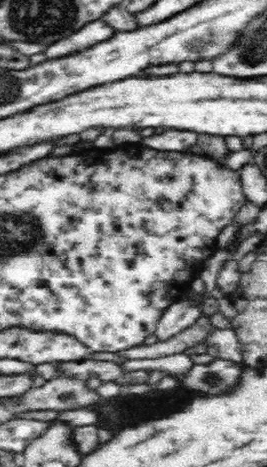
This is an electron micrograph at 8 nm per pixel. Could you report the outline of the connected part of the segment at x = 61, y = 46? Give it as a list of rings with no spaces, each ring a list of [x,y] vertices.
[[[102,18],[97,19],[88,22],[81,30],[73,32],[71,36],[67,36],[63,40],[57,40],[51,48],[45,50],[45,54],[47,54],[47,58],[61,58],[61,56],[67,56],[73,50],[109,40],[113,34],[115,34],[115,30],[112,26],[109,26]]]

